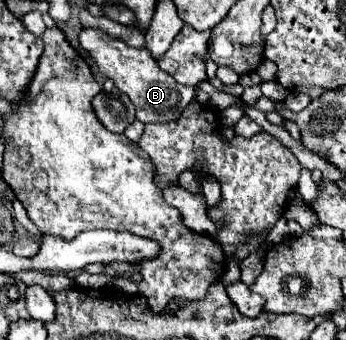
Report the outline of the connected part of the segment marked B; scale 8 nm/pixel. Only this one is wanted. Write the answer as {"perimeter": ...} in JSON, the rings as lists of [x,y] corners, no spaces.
{"perimeter":[[[86,28],[80,32],[80,46],[90,52],[90,56],[96,60],[100,72],[106,78],[112,78],[116,88],[128,94],[132,104],[136,106],[136,120],[144,124],[158,124],[158,122],[174,122],[182,116],[186,106],[194,102],[196,90],[192,86],[182,86],[170,78],[156,60],[150,56],[146,48],[132,48],[124,44],[122,40],[114,40],[108,34],[96,30],[96,28]]]}

